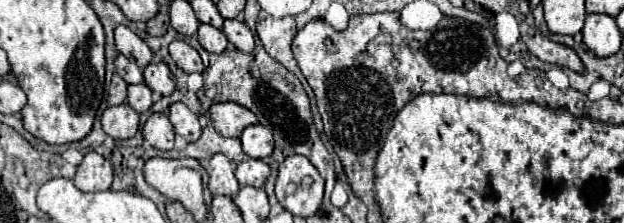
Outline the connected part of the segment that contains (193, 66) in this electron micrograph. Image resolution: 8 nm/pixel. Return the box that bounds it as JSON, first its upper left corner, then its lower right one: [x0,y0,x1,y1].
[170,40,204,72]

